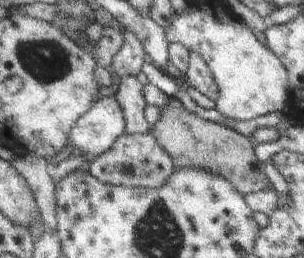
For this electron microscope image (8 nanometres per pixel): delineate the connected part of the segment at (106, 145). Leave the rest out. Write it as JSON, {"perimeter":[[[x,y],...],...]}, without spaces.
{"perimeter":[[[115,96],[101,98],[78,120],[70,134],[70,145],[76,146],[72,154],[82,154],[92,162],[108,152],[115,140],[126,133],[126,125],[124,112]]]}

